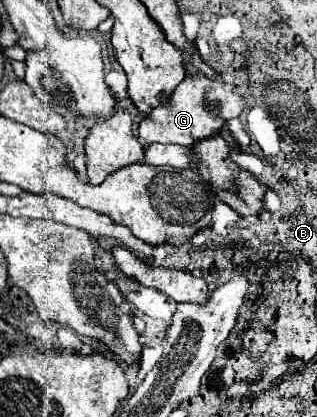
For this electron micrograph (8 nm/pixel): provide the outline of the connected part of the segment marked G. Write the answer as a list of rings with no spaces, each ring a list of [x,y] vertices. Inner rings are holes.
[[[202,74],[186,76],[182,80],[182,84],[174,90],[168,106],[158,106],[156,110],[152,110],[150,118],[142,120],[142,124],[138,128],[140,140],[144,146],[150,146],[154,142],[180,142],[180,144],[192,146],[194,142],[200,142],[204,138],[218,134],[222,130],[224,122],[240,116],[244,110],[246,110],[246,98],[226,90],[218,80],[206,78]],[[206,100],[214,100],[214,102],[222,104],[218,116],[214,112],[206,112],[206,106],[204,106]]]

